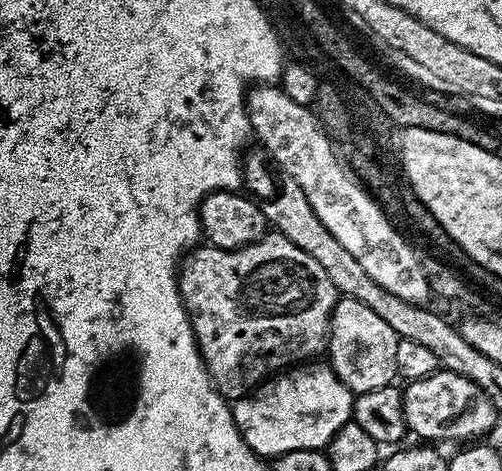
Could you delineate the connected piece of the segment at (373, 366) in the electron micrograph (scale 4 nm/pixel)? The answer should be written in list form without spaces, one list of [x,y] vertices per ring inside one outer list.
[[[338,297],[333,307],[331,337],[327,342],[327,362],[341,378],[356,379],[356,373],[365,371],[364,378],[359,381],[360,391],[375,391],[396,379],[394,362],[398,340],[395,330],[375,312],[359,304],[359,300]]]

